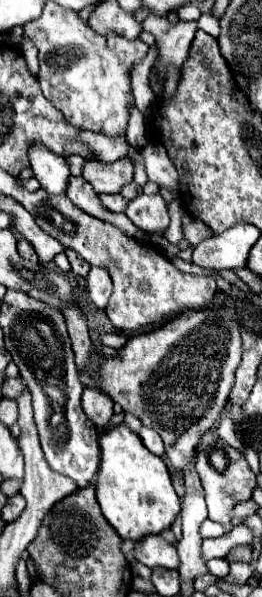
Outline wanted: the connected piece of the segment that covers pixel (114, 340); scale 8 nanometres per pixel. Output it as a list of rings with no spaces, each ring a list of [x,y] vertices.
[[[104,333],[101,336],[101,341],[104,346],[108,346],[114,348],[115,350],[119,350],[126,344],[127,337],[123,333]]]

